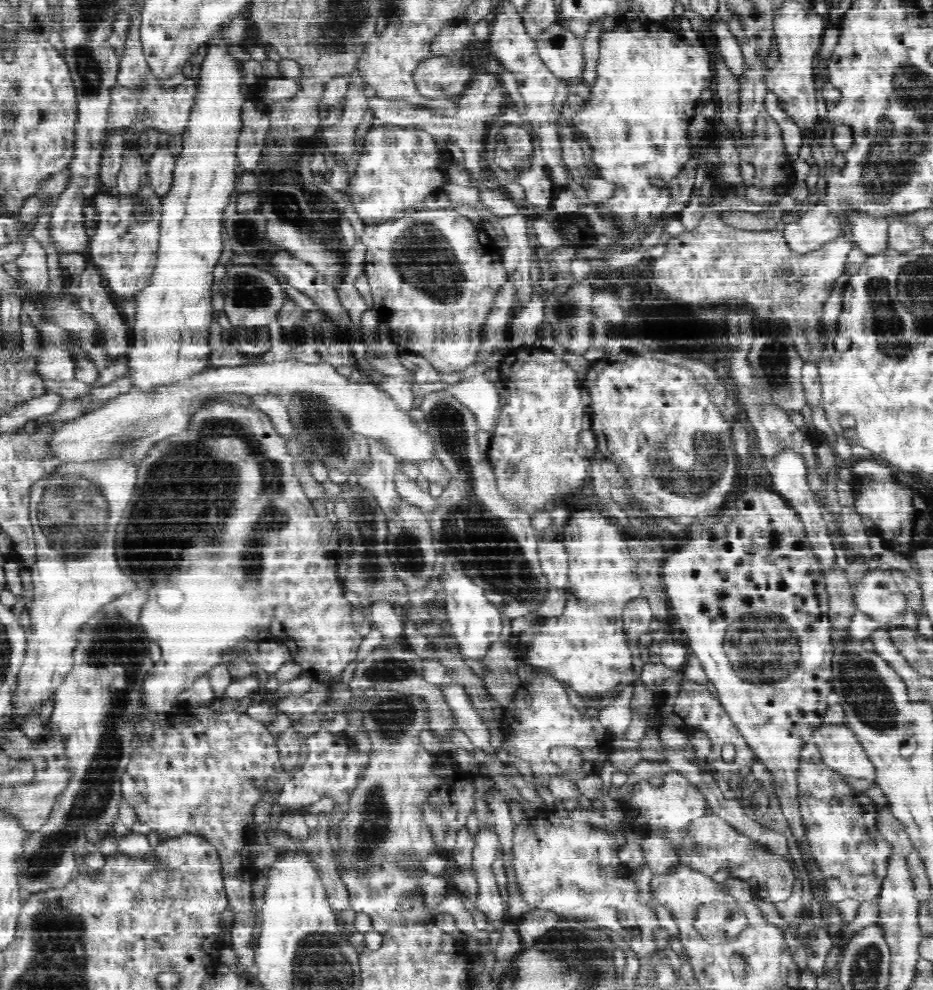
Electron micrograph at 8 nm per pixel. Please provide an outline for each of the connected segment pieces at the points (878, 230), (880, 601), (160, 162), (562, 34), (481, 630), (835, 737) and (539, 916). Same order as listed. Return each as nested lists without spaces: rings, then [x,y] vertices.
[[[852,211],[851,220],[852,240],[866,254],[875,255],[892,249],[889,243],[889,222],[872,219],[860,212]]]
[[[880,570],[868,572],[864,582],[860,582],[858,588],[854,590],[854,598],[862,612],[884,622],[894,620],[908,608],[906,596],[898,590],[890,572],[880,572]]]
[[[157,149],[148,162],[148,178],[150,190],[161,198],[168,194],[173,185],[173,170],[175,160],[172,153],[166,149]]]
[[[557,22],[535,38],[535,45],[544,65],[564,85],[568,87],[582,82],[585,56],[581,37]]]
[[[452,572],[446,578],[446,608],[448,608],[450,626],[452,626],[452,632],[458,640],[462,656],[468,660],[482,662],[484,656],[488,654],[488,648],[492,646],[492,642],[496,642],[502,634],[500,632],[502,622],[500,622],[498,606],[490,604],[484,596],[484,590],[480,586],[472,584],[470,578],[466,578],[460,572]]]
[[[824,724],[812,736],[812,742],[822,754],[822,762],[832,770],[850,774],[856,778],[875,780],[876,770],[864,752],[864,745],[856,732],[846,724]]]
[[[536,909],[522,916],[517,923],[522,947],[535,947],[536,940],[543,938],[548,930],[556,928],[560,922],[562,918],[558,913],[548,909]]]

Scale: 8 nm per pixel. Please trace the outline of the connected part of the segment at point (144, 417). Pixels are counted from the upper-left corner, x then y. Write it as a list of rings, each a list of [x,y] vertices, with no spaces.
[[[276,360],[246,363],[244,366],[220,366],[214,368],[205,368],[198,372],[192,372],[190,376],[178,378],[178,380],[168,380],[168,382],[160,382],[154,384],[150,388],[132,387],[124,394],[118,394],[112,398],[108,398],[98,406],[92,409],[92,412],[86,412],[64,420],[60,423],[54,423],[48,441],[45,441],[45,448],[49,458],[58,460],[60,463],[88,463],[88,462],[108,462],[108,460],[124,460],[127,464],[135,464],[137,466],[142,460],[146,459],[151,450],[160,441],[168,439],[172,436],[178,436],[183,433],[190,424],[195,412],[209,402],[214,402],[216,396],[221,393],[239,393],[249,396],[257,395],[275,395],[277,397],[282,394],[284,397],[288,394],[305,393],[308,396],[324,399],[334,405],[336,410],[341,410],[349,425],[354,430],[366,434],[366,437],[382,439],[386,441],[386,445],[390,447],[390,451],[396,455],[398,461],[408,461],[412,464],[416,462],[434,457],[434,445],[430,434],[423,433],[418,429],[415,418],[410,418],[406,412],[398,408],[398,405],[384,395],[379,385],[373,382],[355,383],[344,379],[340,376],[328,362],[318,362],[318,364],[307,363],[304,361],[292,362],[292,360]]]

